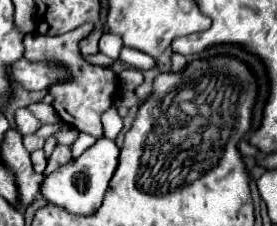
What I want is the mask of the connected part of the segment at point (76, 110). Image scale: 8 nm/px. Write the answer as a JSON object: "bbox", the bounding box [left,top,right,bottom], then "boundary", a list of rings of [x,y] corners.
{"bbox":[23,24,119,138],"boundary":[[[83,24],[77,30],[71,30],[69,34],[63,34],[63,36],[41,36],[35,32],[25,34],[25,38],[23,38],[25,54],[23,56],[27,60],[35,60],[35,62],[53,62],[59,68],[65,66],[65,70],[69,72],[69,80],[55,82],[49,88],[49,94],[53,96],[53,108],[57,110],[57,114],[63,122],[71,124],[79,132],[99,138],[99,136],[103,136],[101,114],[111,106],[111,96],[117,92],[119,82],[117,82],[117,74],[113,74],[109,68],[93,66],[83,60],[77,44],[81,38],[85,38],[91,32],[91,28],[93,28],[91,24]]]}

